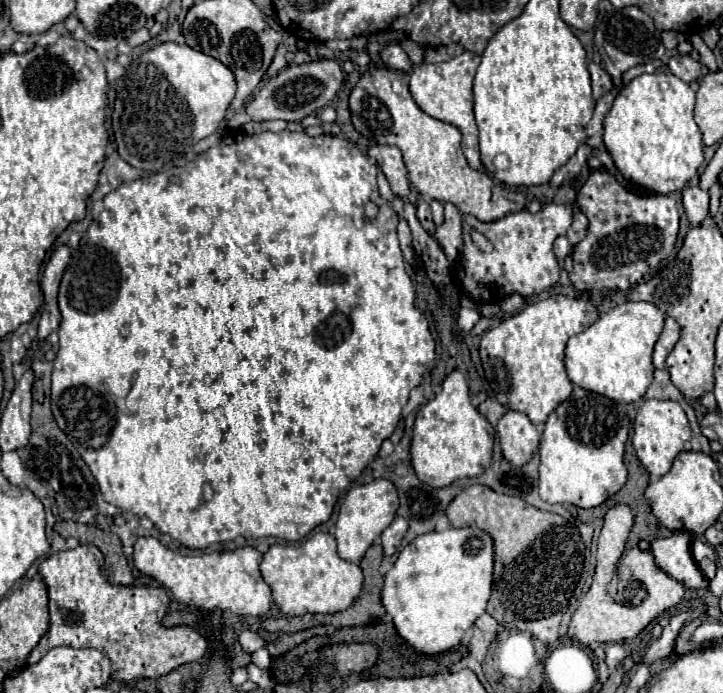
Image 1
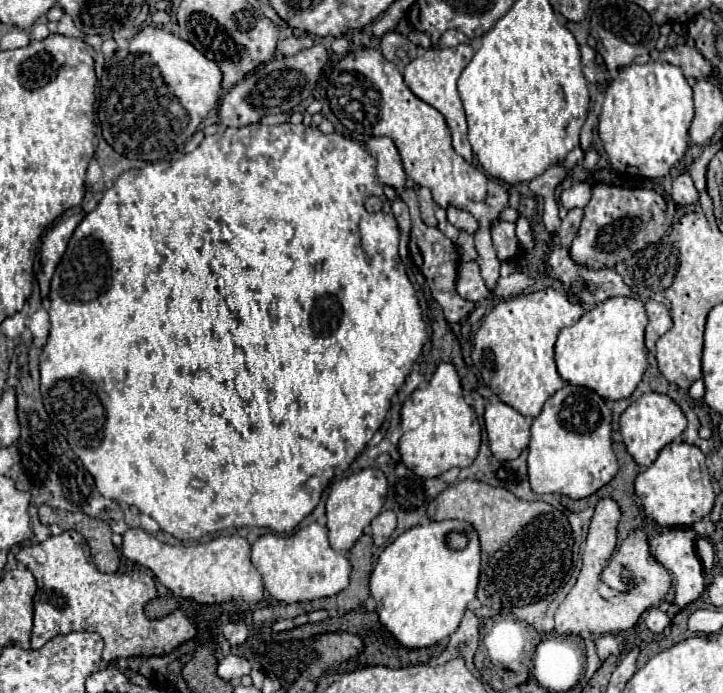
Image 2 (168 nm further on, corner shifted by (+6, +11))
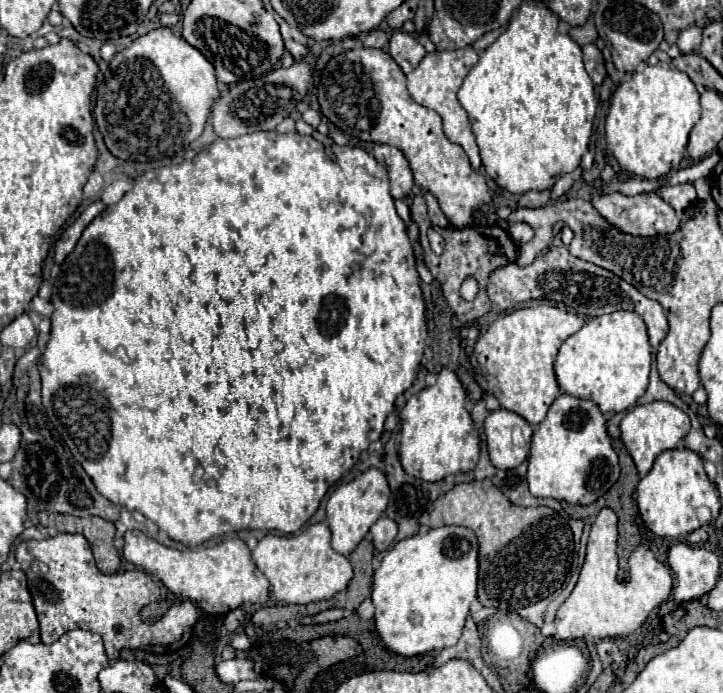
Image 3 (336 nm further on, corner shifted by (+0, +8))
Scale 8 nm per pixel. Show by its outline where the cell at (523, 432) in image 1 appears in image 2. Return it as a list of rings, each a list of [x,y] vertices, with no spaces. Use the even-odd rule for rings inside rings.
[[[492,400],[486,406],[484,426],[490,450],[498,460],[514,460],[530,442],[530,424],[512,406]]]

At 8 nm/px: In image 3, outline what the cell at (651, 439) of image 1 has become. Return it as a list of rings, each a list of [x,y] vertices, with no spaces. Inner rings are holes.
[[[652,401],[648,405],[636,405],[634,409],[630,409],[620,423],[620,431],[622,431],[622,441],[634,459],[638,475],[644,477],[652,469],[656,457],[662,451],[676,449],[678,443],[686,437],[686,433],[690,431],[690,419],[682,409],[674,407],[672,403]]]

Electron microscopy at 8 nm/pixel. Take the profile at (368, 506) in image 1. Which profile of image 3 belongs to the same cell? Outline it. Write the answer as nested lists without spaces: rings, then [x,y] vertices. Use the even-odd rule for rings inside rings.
[[[368,469],[358,479],[338,485],[326,503],[326,517],[332,531],[332,549],[348,557],[366,537],[372,523],[376,523],[378,517],[384,513],[388,499],[390,499],[390,487],[386,475],[378,469]]]

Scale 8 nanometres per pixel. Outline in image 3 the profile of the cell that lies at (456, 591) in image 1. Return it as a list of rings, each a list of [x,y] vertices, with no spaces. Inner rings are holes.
[[[438,527],[428,529],[424,535],[398,541],[382,559],[380,567],[374,571],[372,583],[372,603],[376,607],[376,631],[382,643],[396,655],[414,657],[428,651],[440,651],[458,643],[462,635],[464,621],[468,617],[468,607],[476,599],[476,581],[478,581],[478,543],[470,529],[466,527]],[[468,541],[470,549],[460,551],[460,543]]]

